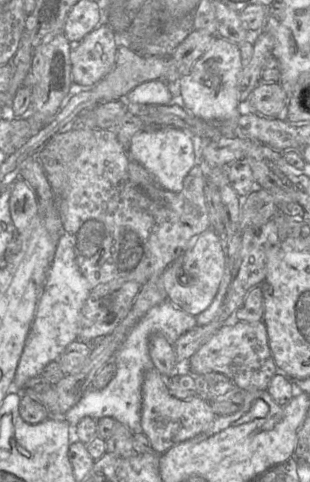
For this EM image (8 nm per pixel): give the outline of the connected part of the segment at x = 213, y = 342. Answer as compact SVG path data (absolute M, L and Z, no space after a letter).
M231 321L213 334L189 359L186 369L193 376L216 372L229 377L242 391L267 390L278 372L269 348L267 329L262 321Z

